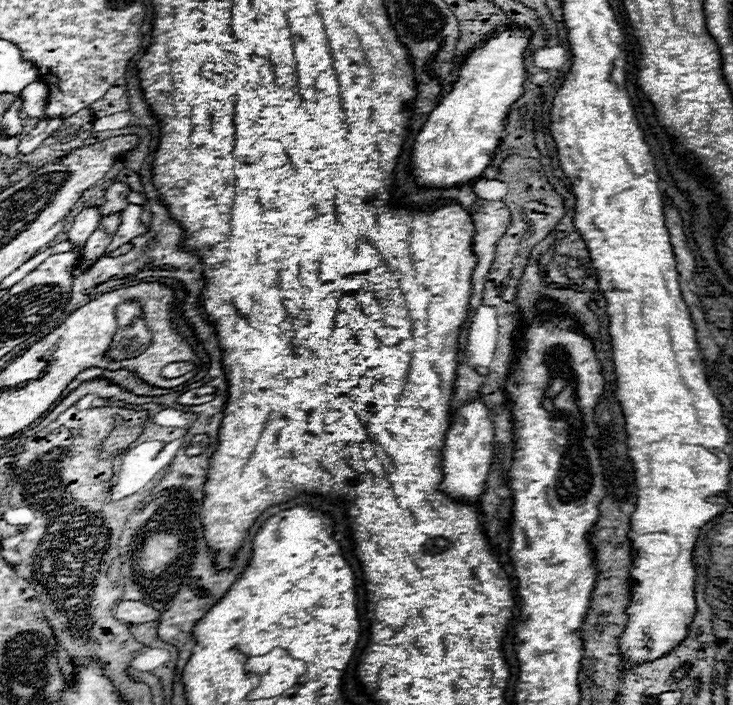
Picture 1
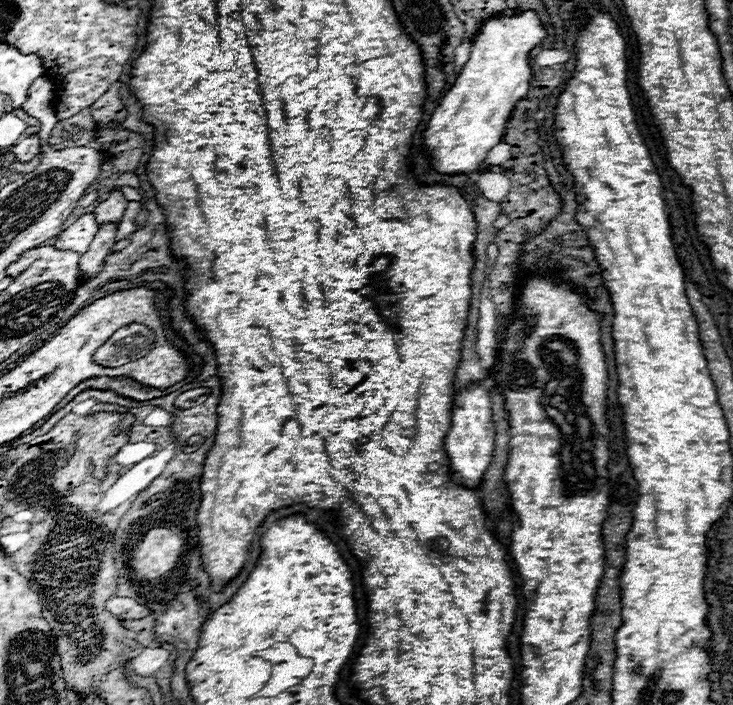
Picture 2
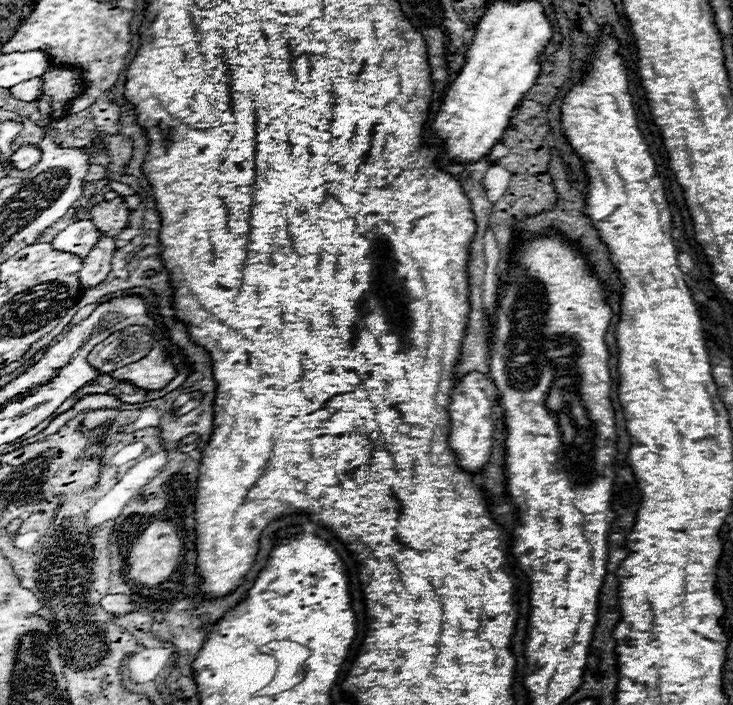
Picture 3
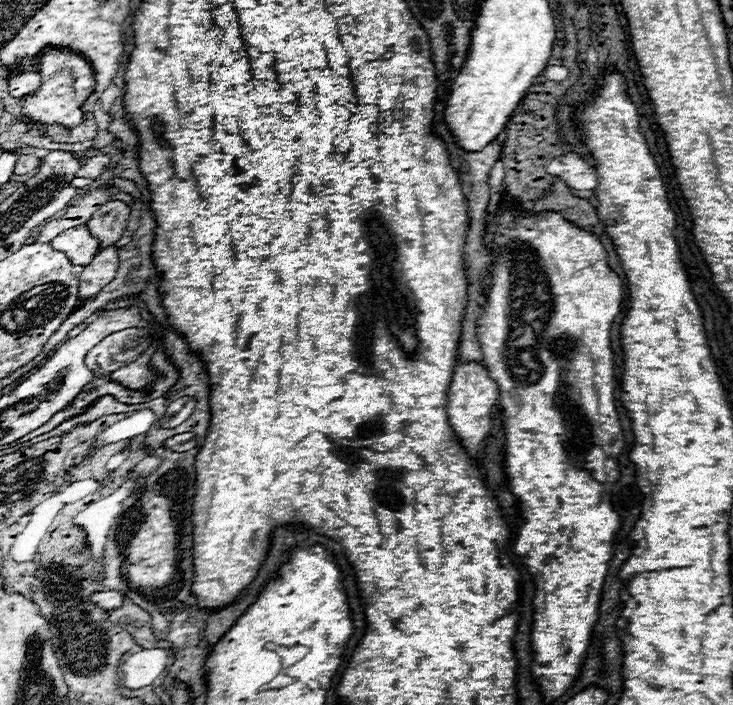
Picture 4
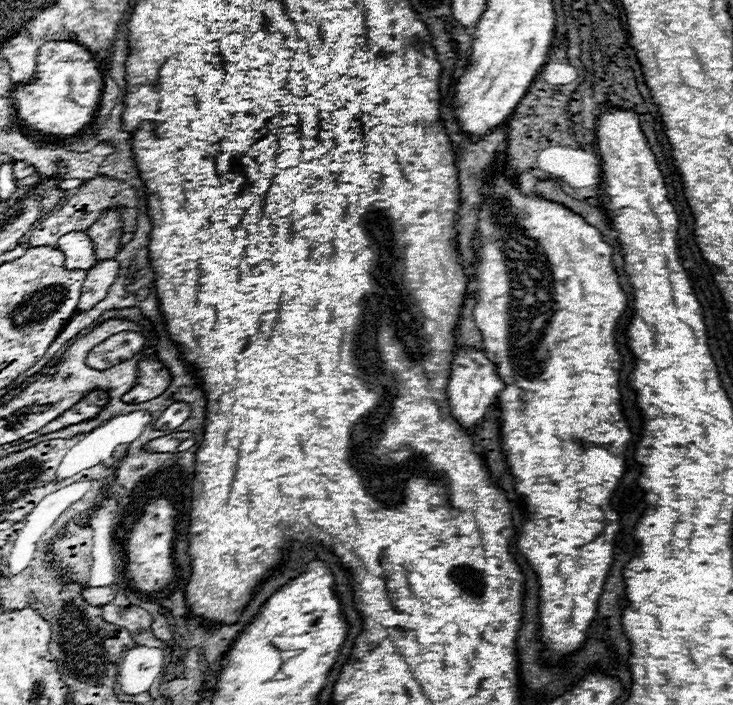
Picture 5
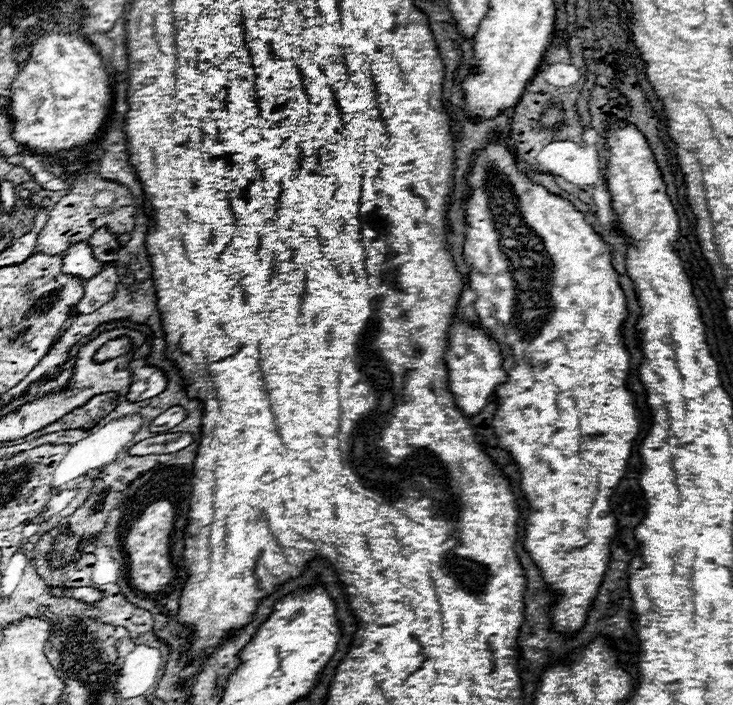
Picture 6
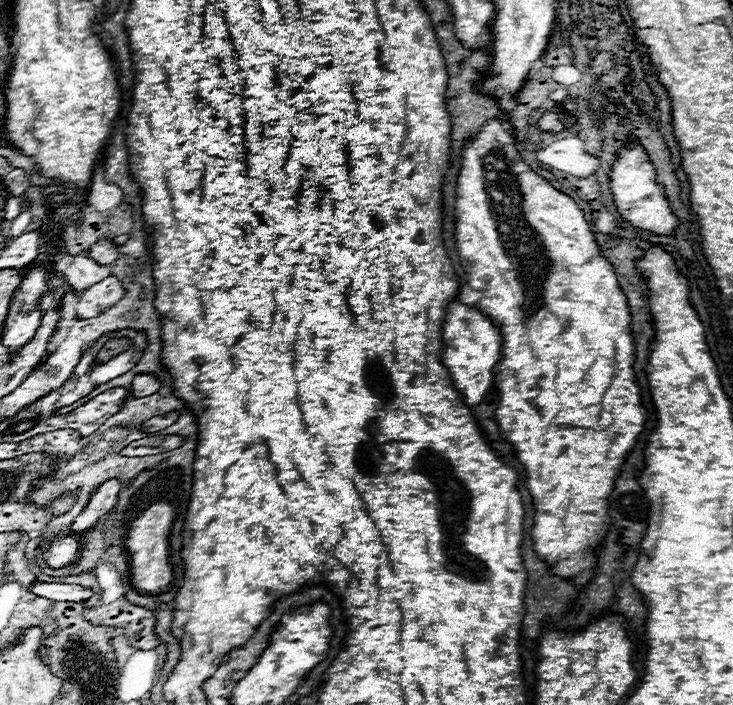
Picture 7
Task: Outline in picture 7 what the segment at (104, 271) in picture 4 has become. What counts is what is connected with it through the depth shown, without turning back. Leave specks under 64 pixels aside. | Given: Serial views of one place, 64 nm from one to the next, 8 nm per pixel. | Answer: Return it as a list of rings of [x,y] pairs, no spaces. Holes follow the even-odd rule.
[[[108,276],[96,284],[92,284],[78,300],[76,316],[78,318],[94,318],[98,312],[116,304],[124,294],[124,288],[116,276]]]

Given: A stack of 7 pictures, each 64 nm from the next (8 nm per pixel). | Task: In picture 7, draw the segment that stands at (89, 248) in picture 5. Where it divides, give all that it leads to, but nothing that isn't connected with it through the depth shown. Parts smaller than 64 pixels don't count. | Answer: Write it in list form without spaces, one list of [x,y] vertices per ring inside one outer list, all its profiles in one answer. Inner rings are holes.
[[[88,252],[72,256],[68,260],[68,266],[62,272],[70,282],[70,286],[74,286],[74,290],[80,294],[86,290],[86,286],[92,286],[94,282],[100,282],[102,278],[112,274],[110,266],[102,266],[94,262],[92,258],[88,258]]]

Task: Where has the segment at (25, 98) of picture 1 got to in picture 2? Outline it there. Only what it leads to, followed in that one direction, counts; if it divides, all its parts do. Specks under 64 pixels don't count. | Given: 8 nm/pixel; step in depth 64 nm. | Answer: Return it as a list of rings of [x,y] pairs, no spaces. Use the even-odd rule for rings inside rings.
[[[38,78],[38,82],[34,82],[28,88],[28,100],[24,102],[22,110],[28,116],[34,116],[36,120],[40,120],[42,128],[40,128],[40,144],[42,148],[46,148],[46,140],[50,138],[50,126],[56,126],[56,118],[54,118],[54,92],[50,88],[50,80],[48,78]]]

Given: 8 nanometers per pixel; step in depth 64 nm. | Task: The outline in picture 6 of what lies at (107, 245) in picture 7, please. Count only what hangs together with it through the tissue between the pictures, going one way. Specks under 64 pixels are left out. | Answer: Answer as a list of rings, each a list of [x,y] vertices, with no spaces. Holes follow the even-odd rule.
[[[106,226],[98,228],[90,238],[90,246],[94,250],[94,258],[98,258],[102,264],[116,262],[120,244],[118,244],[118,236],[110,228]]]

